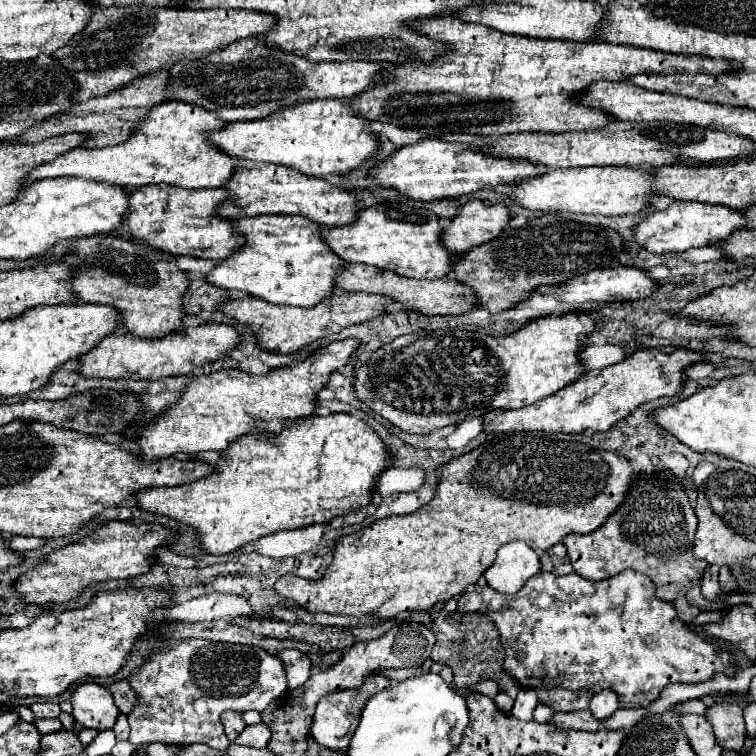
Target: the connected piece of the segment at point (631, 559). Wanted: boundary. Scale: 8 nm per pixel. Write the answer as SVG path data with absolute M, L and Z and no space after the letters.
M650 477L632 489L622 507L612 513L600 529L588 535L568 535L562 543L578 575L590 581L602 581L626 569L634 569L654 579L658 599L674 601L698 585L706 569L706 563L692 555L696 525L698 519L680 483Z

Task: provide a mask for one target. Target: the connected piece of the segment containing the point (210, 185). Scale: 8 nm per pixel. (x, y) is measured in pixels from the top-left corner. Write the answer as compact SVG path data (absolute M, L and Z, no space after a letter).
M170 101L154 107L146 121L140 125L134 135L120 145L104 149L86 149L78 147L60 155L50 163L44 163L28 175L32 181L48 177L86 177L94 181L116 183L120 187L144 187L144 185L178 185L186 189L220 189L226 187L228 179L236 171L236 163L226 155L218 145L210 141L214 131L220 131L228 121L220 119L204 107L196 107L184 101Z

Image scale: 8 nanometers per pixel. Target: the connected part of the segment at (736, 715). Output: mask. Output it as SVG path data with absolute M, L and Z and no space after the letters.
M718 701L708 709L706 717L714 727L716 741L720 741L720 745L724 749L742 751L746 725L744 725L744 719L742 719L742 707L738 703Z

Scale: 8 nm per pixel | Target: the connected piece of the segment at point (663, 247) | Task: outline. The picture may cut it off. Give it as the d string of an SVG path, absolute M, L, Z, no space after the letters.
M674 201L666 211L650 213L636 229L636 241L650 253L684 253L692 247L708 247L726 241L734 231L744 229L748 219L730 207L698 201Z

